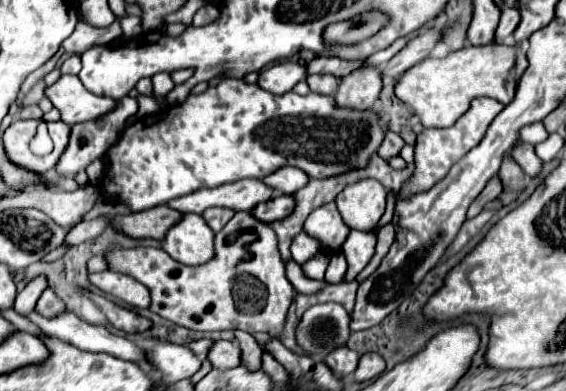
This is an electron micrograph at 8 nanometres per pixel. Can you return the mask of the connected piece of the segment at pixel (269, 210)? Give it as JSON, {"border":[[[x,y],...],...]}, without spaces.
{"border":[[[279,195],[279,197],[271,197],[269,201],[263,201],[259,205],[255,205],[249,213],[253,213],[253,217],[257,217],[257,221],[261,223],[273,223],[273,221],[279,221],[279,219],[285,219],[295,207],[295,201],[293,197],[285,197],[285,195]]]}

